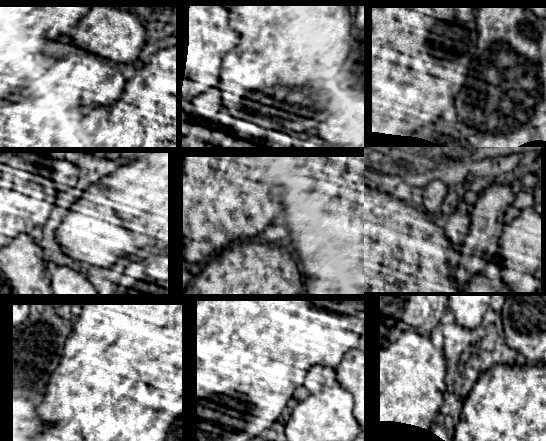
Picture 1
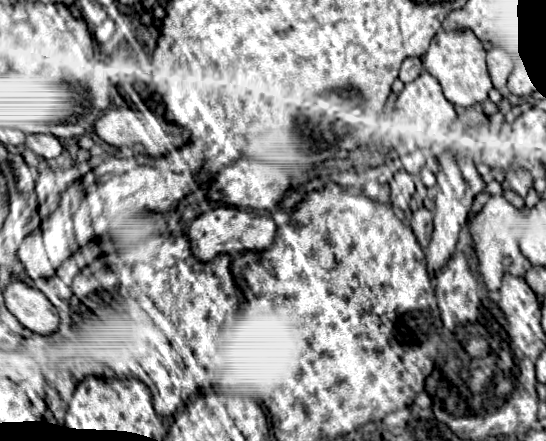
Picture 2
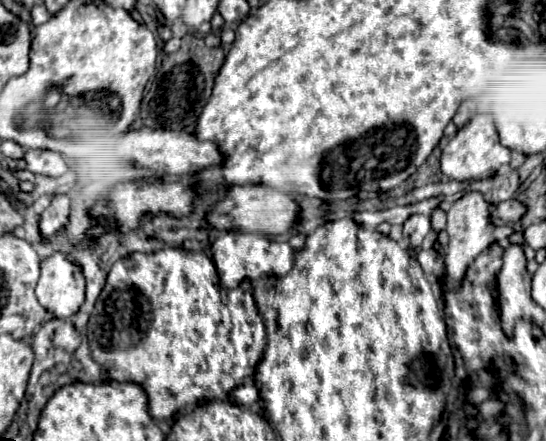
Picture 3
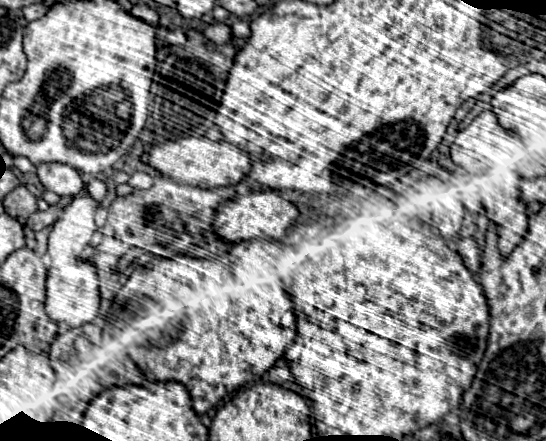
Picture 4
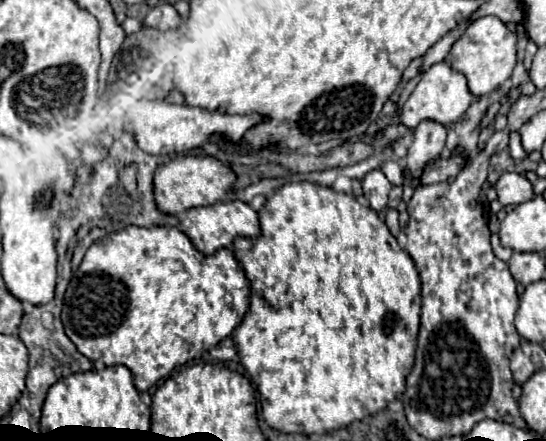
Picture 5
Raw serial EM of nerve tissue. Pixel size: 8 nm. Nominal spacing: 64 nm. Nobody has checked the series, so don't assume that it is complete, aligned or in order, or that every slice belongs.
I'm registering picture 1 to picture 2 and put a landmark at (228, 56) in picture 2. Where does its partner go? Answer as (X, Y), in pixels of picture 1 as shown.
(141, 360)

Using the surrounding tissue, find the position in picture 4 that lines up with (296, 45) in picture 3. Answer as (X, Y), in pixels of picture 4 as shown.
(315, 50)

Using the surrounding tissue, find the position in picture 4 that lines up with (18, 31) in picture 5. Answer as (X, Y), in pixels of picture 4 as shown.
(68, 44)

